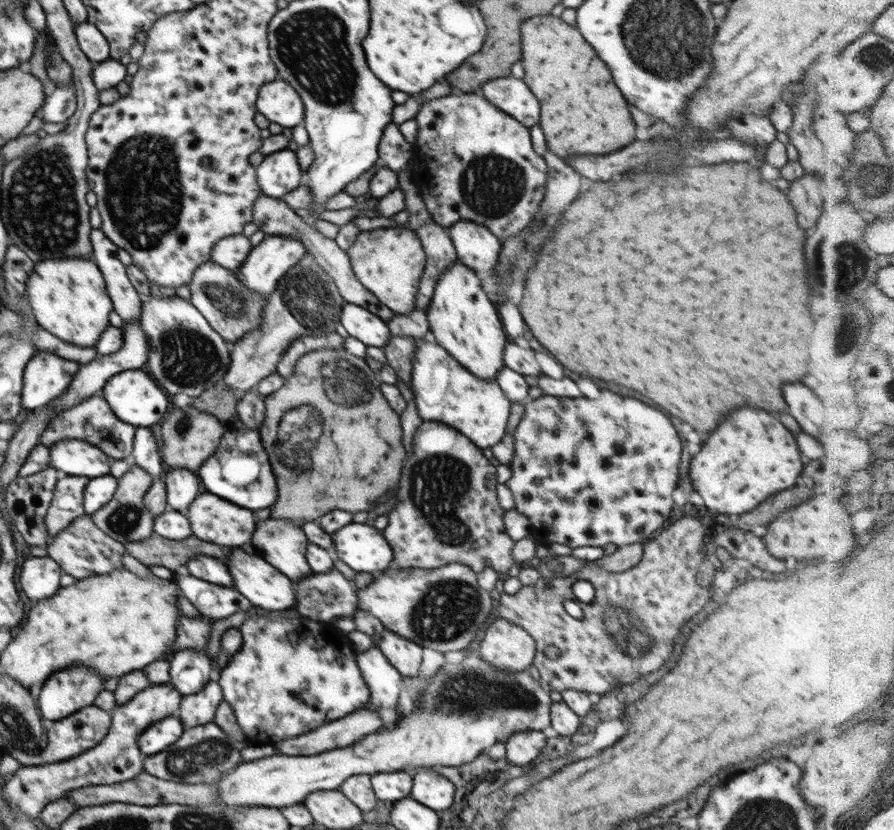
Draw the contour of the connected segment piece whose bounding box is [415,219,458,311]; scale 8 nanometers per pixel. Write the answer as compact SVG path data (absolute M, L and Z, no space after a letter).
M433 219L420 226L416 230L416 235L426 253L426 266L416 293L415 306L426 311L440 275L457 262L458 258L450 239L449 228L434 223Z

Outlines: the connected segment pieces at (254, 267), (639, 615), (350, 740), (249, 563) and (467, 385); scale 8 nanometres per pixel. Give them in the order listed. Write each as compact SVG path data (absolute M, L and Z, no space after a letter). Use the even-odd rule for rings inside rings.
M266 235L258 246L252 248L248 259L235 272L236 280L252 294L258 293L264 298L268 298L269 294L274 292L278 282L284 277L286 271L296 266L296 263L300 262L300 259L306 257L306 253L308 253L306 246L300 240L296 240L296 238Z
M680 517L660 535L646 543L640 563L624 572L608 572L597 564L585 564L565 578L546 578L541 576L533 585L523 586L516 594L501 593L498 614L508 622L524 629L536 645L534 666L540 672L539 684L550 692L578 690L597 695L608 695L619 686L630 684L645 674L660 670L662 663L672 654L673 639L681 632L682 626L698 614L711 599L710 587L702 588L697 581L701 562L705 559L706 542L704 526L694 518ZM577 580L590 582L595 590L595 597L587 604L581 604L583 618L574 618L564 610L564 601L573 600L580 603L572 591ZM547 646L556 646L560 650L558 659L548 659L544 655Z
M365 706L306 734L277 742L273 746L278 754L308 757L356 744L364 740L365 736L377 732L383 724L379 712Z
M246 548L236 550L230 558L225 559L234 580L234 588L243 594L253 604L266 610L283 611L292 609L295 606L296 589L295 584L286 575L282 574L277 568L268 564L262 557L254 556L252 551Z
M415 338L416 355L411 370L411 390L424 421L438 421L467 436L478 448L490 448L507 434L512 402L497 381L482 380L468 372L436 342Z

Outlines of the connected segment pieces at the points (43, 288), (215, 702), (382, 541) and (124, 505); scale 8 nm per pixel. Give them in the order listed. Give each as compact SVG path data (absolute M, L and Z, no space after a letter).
M64 258L38 262L28 278L26 290L28 290L27 301L36 322L56 338L73 346L95 347L101 334L110 326L108 314L114 310L113 302L106 290L104 276L93 259Z
M208 681L197 694L182 696L176 715L186 728L201 726L214 721L216 709L223 701L221 686Z
M348 524L332 534L332 538L339 560L356 572L378 575L392 566L392 547L374 526Z
M131 463L128 472L118 479L118 488L114 498L92 514L92 520L102 532L121 543L136 542L152 536L154 518L144 504L144 495L148 492L148 488L154 484L154 481L155 478L147 473L147 470L141 469L141 466L136 463Z

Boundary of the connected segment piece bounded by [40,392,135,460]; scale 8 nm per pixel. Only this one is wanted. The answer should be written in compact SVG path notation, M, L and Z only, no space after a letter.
M102 392L92 395L88 400L65 410L50 420L46 430L40 436L40 443L50 448L56 442L65 438L77 438L88 444L97 446L110 456L112 460L130 460L133 451L133 440L135 437L135 426L121 421L112 412L110 405L106 402Z

